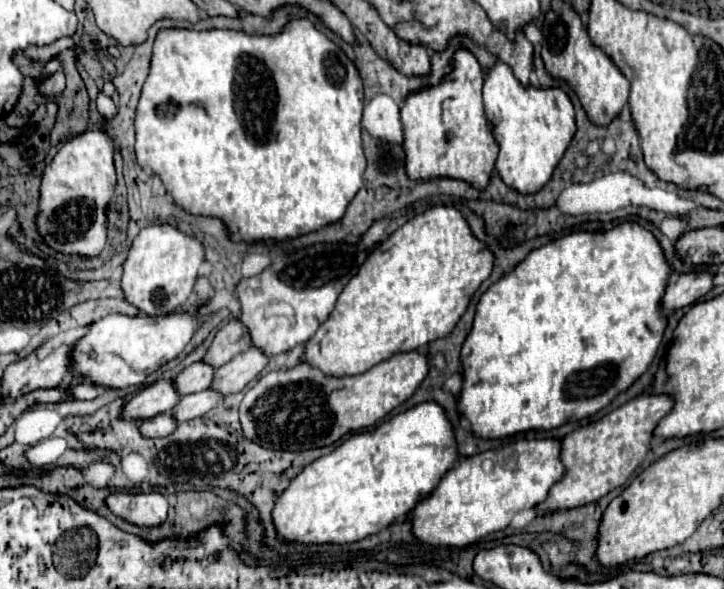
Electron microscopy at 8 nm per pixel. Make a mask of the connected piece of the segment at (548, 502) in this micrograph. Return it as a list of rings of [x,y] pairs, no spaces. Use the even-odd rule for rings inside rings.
[[[642,394],[612,410],[604,418],[576,428],[574,432],[564,436],[562,462],[566,466],[566,476],[552,486],[548,498],[538,508],[542,512],[550,512],[584,506],[606,496],[614,488],[624,486],[650,452],[650,440],[654,438],[656,424],[672,408],[674,398],[670,394]]]

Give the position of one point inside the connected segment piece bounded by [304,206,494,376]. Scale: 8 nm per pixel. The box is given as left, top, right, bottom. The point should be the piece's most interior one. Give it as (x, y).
(415, 286)

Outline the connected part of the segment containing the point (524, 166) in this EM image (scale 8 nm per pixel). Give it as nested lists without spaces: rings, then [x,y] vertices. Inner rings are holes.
[[[498,60],[484,78],[484,106],[488,120],[494,126],[494,138],[500,146],[496,160],[500,178],[506,186],[522,194],[538,192],[550,180],[576,132],[570,98],[558,86],[536,88],[520,84],[512,68]]]

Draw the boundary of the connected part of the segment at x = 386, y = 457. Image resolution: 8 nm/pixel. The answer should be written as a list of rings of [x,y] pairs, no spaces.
[[[422,402],[406,412],[392,416],[382,422],[378,428],[352,434],[342,446],[332,450],[328,456],[322,456],[308,464],[292,484],[280,494],[272,518],[278,528],[278,534],[288,542],[302,544],[348,544],[358,542],[366,536],[378,534],[396,520],[404,520],[412,514],[416,504],[428,498],[438,482],[448,470],[460,460],[456,436],[450,420],[446,418],[444,408],[438,402]]]

